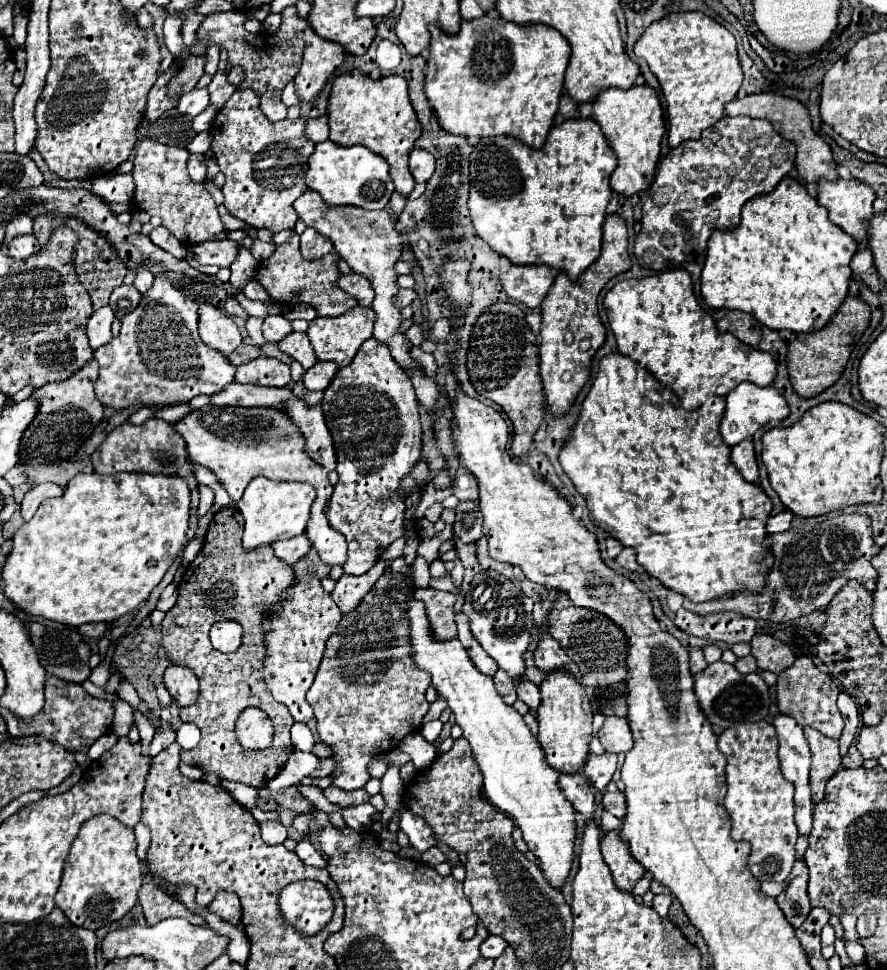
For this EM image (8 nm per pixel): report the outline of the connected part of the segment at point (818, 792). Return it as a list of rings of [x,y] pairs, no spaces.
[[[804,726],[804,736],[808,740],[812,752],[812,768],[810,768],[810,788],[812,788],[812,802],[820,802],[824,798],[824,786],[836,770],[840,770],[840,754],[838,754],[838,740],[826,738],[824,734],[816,732],[810,726]]]

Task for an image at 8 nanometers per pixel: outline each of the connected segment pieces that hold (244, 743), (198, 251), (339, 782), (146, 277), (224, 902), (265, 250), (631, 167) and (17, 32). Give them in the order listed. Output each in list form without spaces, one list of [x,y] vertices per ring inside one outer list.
[[[246,708],[236,720],[236,738],[242,748],[264,750],[272,744],[274,726],[260,708]]]
[[[226,238],[226,240],[202,242],[200,246],[192,246],[192,252],[200,264],[216,264],[228,268],[236,260],[240,252],[240,244]]]
[[[366,594],[362,604],[344,616],[336,628],[336,632],[328,638],[324,658],[316,672],[314,684],[310,686],[306,698],[314,708],[314,716],[318,720],[318,736],[324,744],[332,746],[334,758],[338,762],[334,776],[334,786],[344,792],[354,792],[368,782],[368,762],[378,756],[398,748],[400,740],[418,730],[424,714],[428,712],[428,702],[424,698],[426,688],[430,686],[428,674],[416,670],[412,660],[408,658],[408,622],[404,622],[404,614],[392,606],[392,602],[384,602],[380,594]]]
[[[144,270],[144,272],[136,272],[136,280],[134,280],[134,286],[140,290],[140,294],[146,294],[148,292],[148,286],[152,286],[152,280],[154,276]]]
[[[222,892],[214,898],[212,906],[210,906],[210,912],[216,914],[218,918],[230,922],[232,926],[238,926],[240,924],[240,918],[242,918],[242,910],[240,910],[240,900],[230,894],[230,892]]]
[[[256,240],[252,244],[251,252],[258,261],[261,261],[268,259],[274,253],[276,247],[272,242],[268,243]]]
[[[648,84],[632,86],[630,90],[606,88],[592,102],[592,118],[600,124],[604,136],[608,138],[618,166],[610,176],[610,188],[618,194],[630,196],[646,190],[654,180],[654,168],[660,154],[660,142],[666,132],[662,106],[658,94]]]
[[[26,14],[26,16],[16,16],[16,18],[14,18],[13,38],[15,39],[18,48],[21,50],[25,49],[27,27],[28,27],[28,14]]]

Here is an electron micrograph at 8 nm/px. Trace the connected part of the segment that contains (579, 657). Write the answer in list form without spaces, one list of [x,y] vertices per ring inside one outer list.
[[[562,594],[550,610],[548,624],[550,624],[550,634],[560,642],[564,652],[572,656],[572,660],[580,668],[584,686],[600,688],[628,678],[628,672],[630,672],[626,666],[628,638],[624,630],[618,624],[614,624],[610,618],[606,618],[600,612],[596,614],[588,608],[578,608],[570,602],[566,594]]]

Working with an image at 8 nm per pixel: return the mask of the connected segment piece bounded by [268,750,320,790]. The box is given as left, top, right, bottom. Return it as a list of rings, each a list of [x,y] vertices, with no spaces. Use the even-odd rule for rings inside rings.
[[[294,750],[286,768],[272,782],[268,782],[268,788],[270,790],[282,790],[282,788],[296,786],[296,784],[300,784],[300,780],[304,776],[314,772],[318,766],[320,766],[320,758],[316,754]]]

